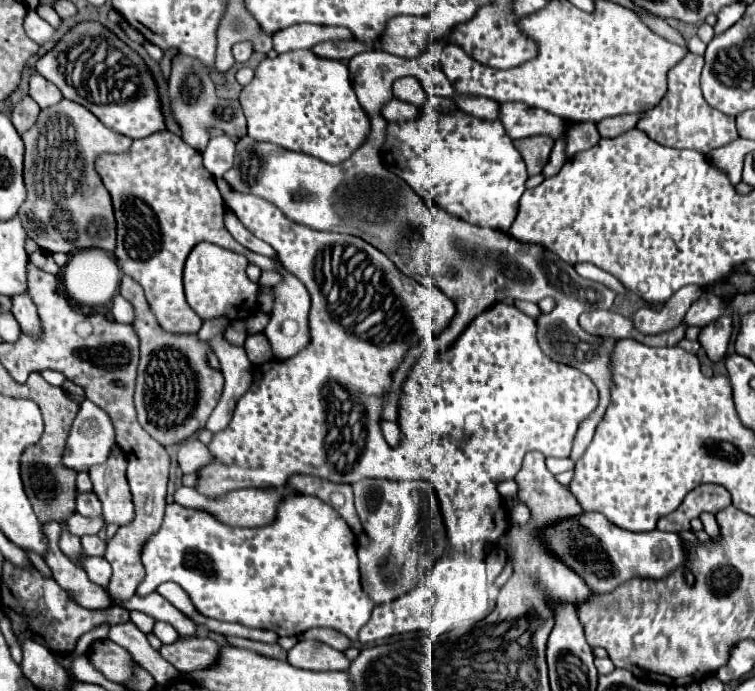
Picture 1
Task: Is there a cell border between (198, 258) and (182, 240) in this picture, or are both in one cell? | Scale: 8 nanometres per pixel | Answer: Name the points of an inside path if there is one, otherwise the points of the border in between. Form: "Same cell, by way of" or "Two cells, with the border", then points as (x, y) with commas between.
Two cells, with the border (204, 320), (187, 303), (184, 292), (184, 264), (191, 249), (199, 243), (209, 242), (223, 249), (244, 255), (250, 261), (250, 264)

